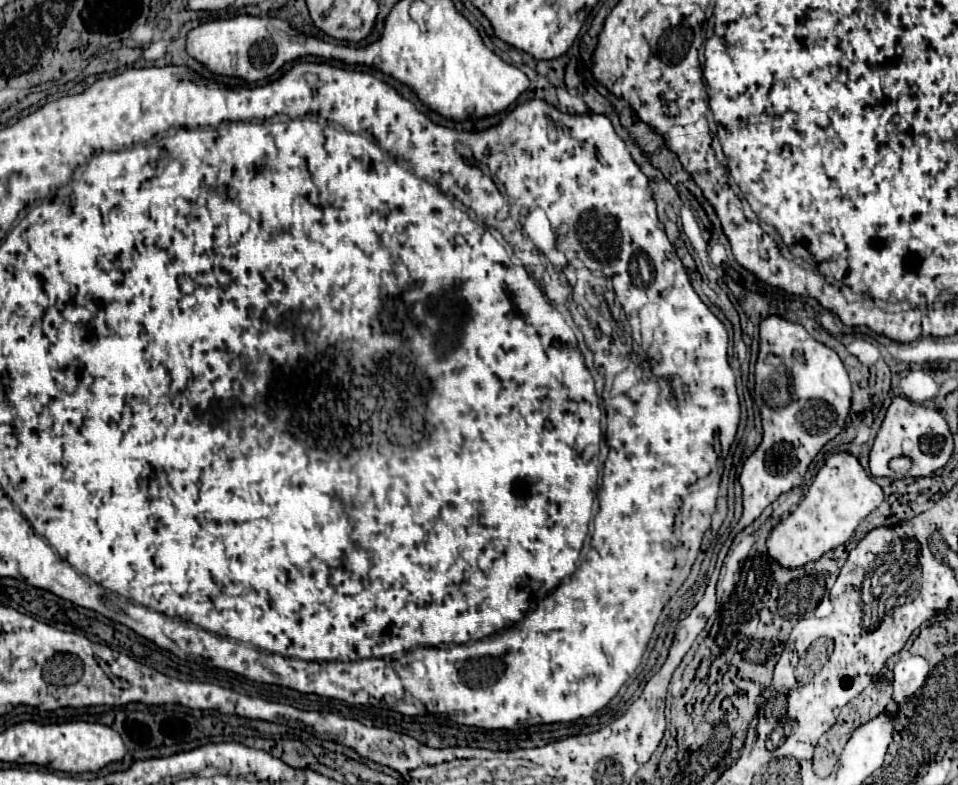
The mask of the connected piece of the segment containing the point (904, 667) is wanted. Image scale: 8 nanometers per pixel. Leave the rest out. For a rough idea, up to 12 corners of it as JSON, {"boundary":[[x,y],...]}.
{"boundary":[[922,657],[894,667],[894,701],[906,703],[922,687],[930,667]]}

